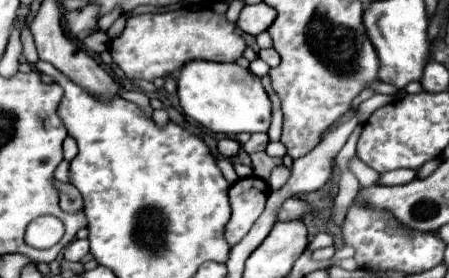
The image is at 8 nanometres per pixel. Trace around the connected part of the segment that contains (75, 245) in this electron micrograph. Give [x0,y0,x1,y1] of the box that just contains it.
[65,239,89,261]

